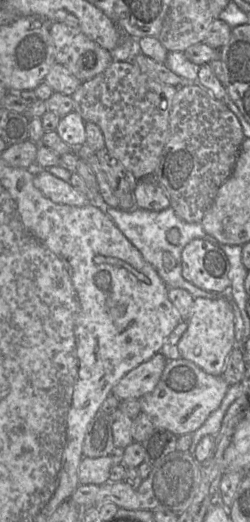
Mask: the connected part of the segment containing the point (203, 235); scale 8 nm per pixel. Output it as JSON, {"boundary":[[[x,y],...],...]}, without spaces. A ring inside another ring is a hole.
{"boundary":[[[105,205],[106,215],[114,222],[129,242],[138,249],[145,261],[150,263],[160,278],[168,288],[182,288],[187,290],[193,298],[203,297],[209,299],[217,299],[224,296],[225,293],[209,292],[200,289],[188,282],[181,274],[181,253],[187,243],[196,238],[205,239],[215,245],[219,245],[219,241],[213,236],[207,234],[201,221],[198,223],[188,223],[176,216],[174,210],[169,206],[160,211],[151,211],[135,207],[132,210],[121,210]],[[172,228],[177,228],[180,232],[179,242],[176,245],[169,243],[166,239],[166,233]],[[169,252],[175,259],[175,267],[167,271],[163,266],[162,254]]]}

